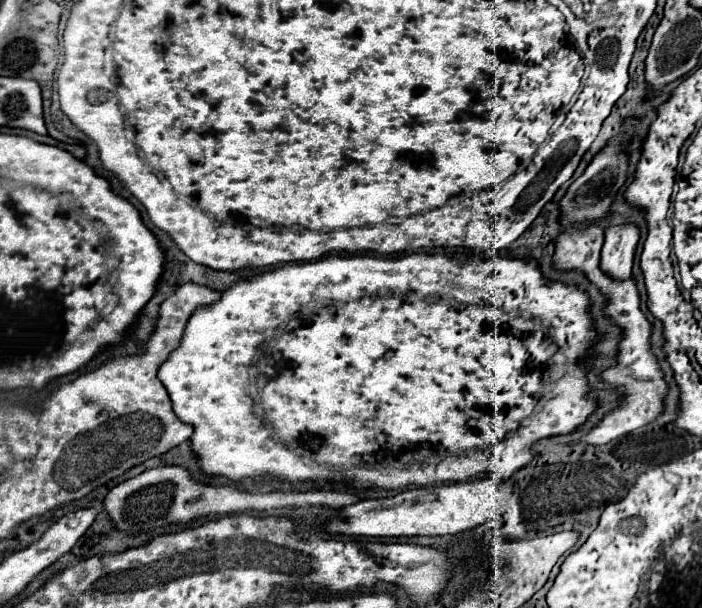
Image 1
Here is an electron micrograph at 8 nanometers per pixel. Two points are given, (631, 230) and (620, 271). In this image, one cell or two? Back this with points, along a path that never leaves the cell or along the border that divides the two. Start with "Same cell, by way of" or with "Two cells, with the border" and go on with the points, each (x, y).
Same cell, by way of (622, 269)

